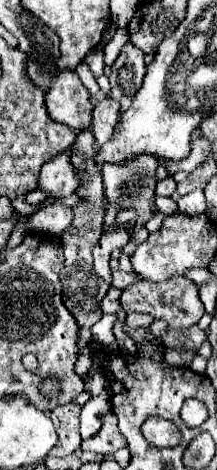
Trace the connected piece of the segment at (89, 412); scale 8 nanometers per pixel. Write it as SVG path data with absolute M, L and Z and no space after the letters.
M106 388L102 394L98 394L96 398L92 398L90 402L86 402L82 406L82 414L80 414L80 436L82 438L90 438L94 436L100 426L102 426L102 416L106 412L112 410L110 404L110 390Z

